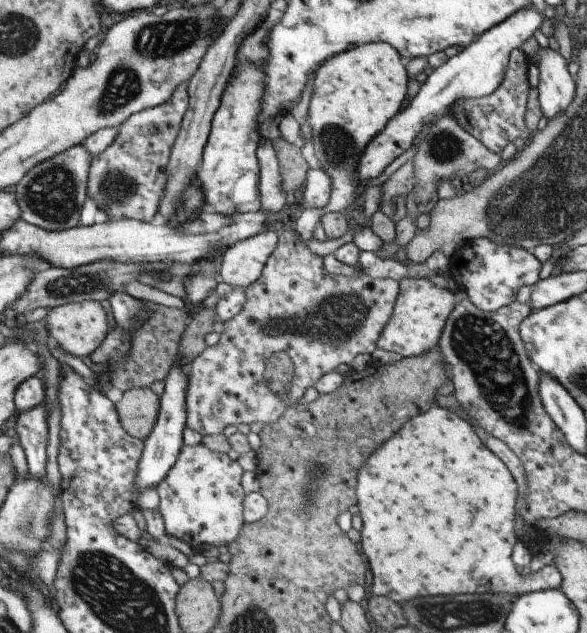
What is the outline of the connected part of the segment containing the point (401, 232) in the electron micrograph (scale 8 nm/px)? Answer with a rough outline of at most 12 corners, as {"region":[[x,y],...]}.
{"region":[[454,117],[427,124],[413,157],[415,187],[396,238],[395,258],[419,233],[415,218],[439,200],[437,182],[506,161]]}

